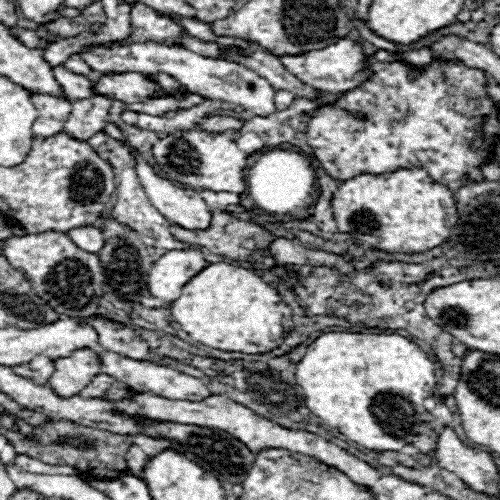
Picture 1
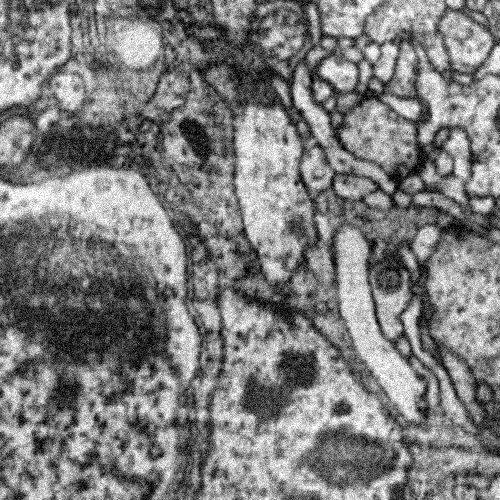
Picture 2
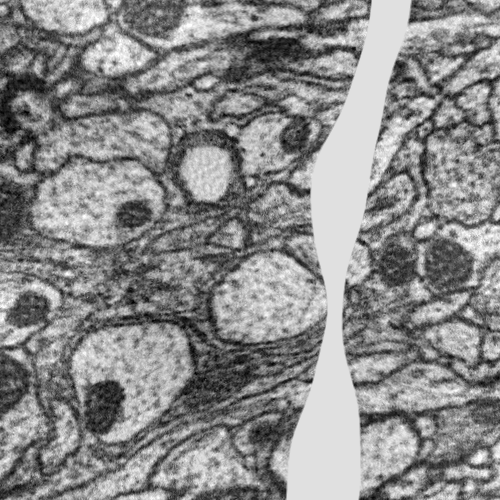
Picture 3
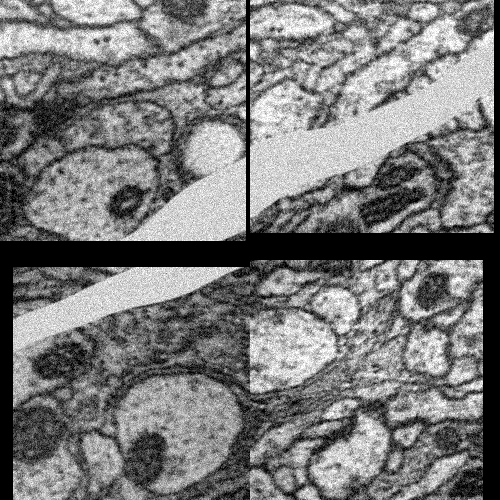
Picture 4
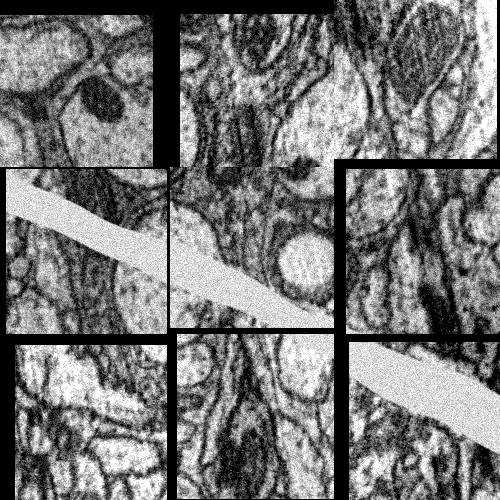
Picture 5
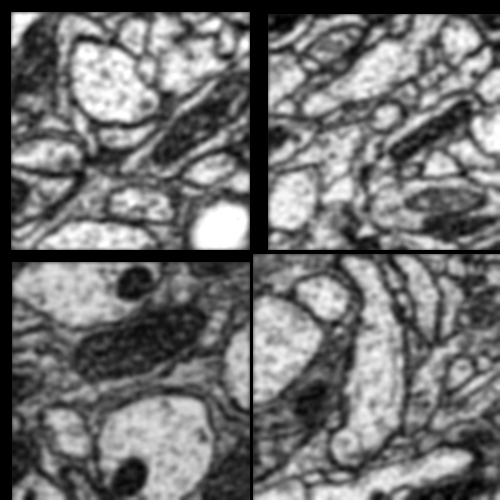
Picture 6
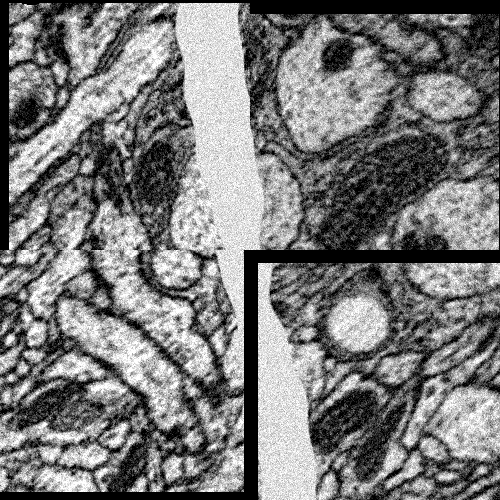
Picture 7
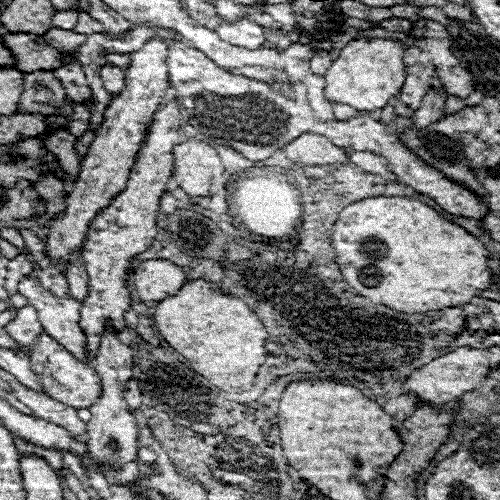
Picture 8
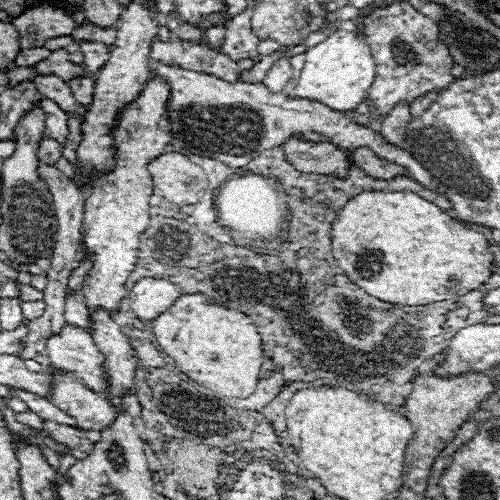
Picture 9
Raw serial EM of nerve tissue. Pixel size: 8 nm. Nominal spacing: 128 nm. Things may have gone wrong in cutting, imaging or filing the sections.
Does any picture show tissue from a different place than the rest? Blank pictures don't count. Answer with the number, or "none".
2

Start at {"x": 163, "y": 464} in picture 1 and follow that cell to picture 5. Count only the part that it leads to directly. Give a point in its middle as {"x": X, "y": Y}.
{"x": 48, "y": 367}

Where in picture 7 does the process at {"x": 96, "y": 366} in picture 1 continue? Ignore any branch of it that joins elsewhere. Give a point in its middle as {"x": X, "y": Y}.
{"x": 104, "y": 337}

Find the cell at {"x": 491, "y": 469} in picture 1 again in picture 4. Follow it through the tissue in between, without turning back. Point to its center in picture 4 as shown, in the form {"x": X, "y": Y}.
{"x": 101, "y": 454}

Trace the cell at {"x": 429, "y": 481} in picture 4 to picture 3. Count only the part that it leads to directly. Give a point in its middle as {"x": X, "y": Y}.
{"x": 481, "y": 457}

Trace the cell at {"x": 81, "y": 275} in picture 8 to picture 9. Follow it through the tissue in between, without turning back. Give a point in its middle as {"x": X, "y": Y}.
{"x": 75, "y": 312}

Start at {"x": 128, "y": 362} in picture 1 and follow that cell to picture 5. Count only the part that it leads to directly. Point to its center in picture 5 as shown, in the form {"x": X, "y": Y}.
{"x": 71, "y": 328}

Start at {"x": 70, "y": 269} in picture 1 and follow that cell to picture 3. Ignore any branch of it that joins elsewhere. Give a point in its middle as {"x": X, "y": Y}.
{"x": 452, "y": 262}

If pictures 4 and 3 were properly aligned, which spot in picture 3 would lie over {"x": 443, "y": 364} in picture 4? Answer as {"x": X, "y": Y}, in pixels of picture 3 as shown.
{"x": 466, "y": 340}

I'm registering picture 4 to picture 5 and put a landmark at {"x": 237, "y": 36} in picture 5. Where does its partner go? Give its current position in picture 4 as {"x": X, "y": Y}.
{"x": 52, "y": 381}

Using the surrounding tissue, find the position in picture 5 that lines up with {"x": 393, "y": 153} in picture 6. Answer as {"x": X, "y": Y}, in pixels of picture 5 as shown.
{"x": 303, "y": 476}

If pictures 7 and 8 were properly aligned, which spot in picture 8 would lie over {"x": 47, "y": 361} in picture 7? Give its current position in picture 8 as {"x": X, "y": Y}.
{"x": 16, "y": 219}

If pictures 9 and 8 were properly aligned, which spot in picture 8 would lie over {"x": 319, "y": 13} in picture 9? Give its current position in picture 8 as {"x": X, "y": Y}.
{"x": 351, "y": 17}

